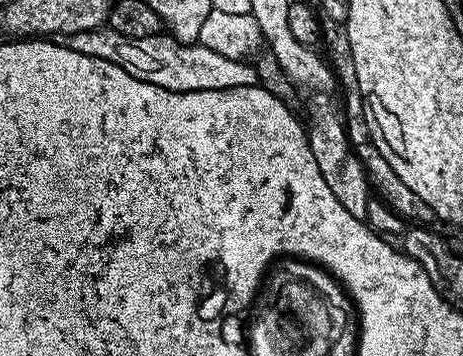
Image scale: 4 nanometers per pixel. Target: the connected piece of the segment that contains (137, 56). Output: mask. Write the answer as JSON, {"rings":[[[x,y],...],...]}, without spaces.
{"rings":[[[99,29],[67,36],[66,45],[78,53],[110,61],[126,69],[130,77],[138,77],[138,81],[153,83],[171,91],[217,91],[235,87],[255,87],[258,83],[256,69],[251,62],[224,57],[198,42],[180,43],[168,33],[131,39],[111,29]]]}

